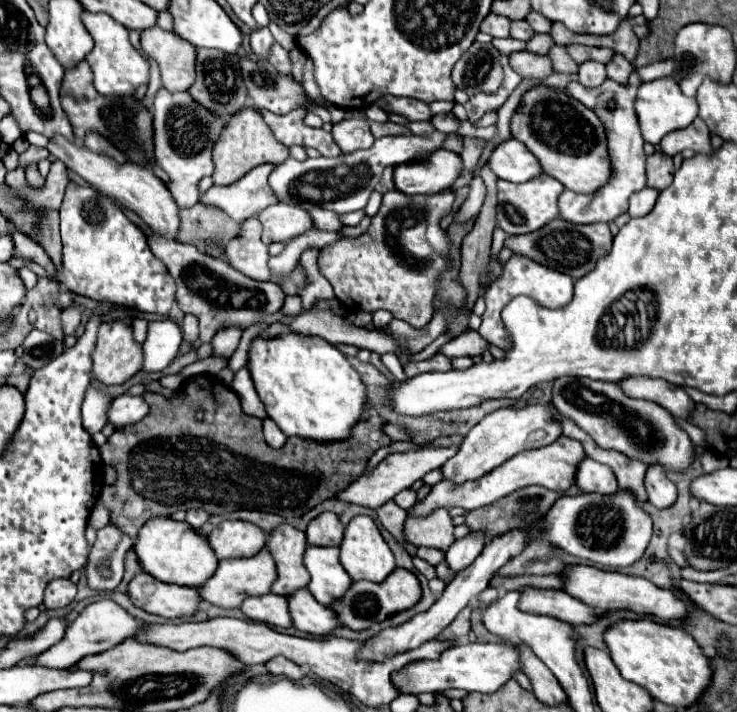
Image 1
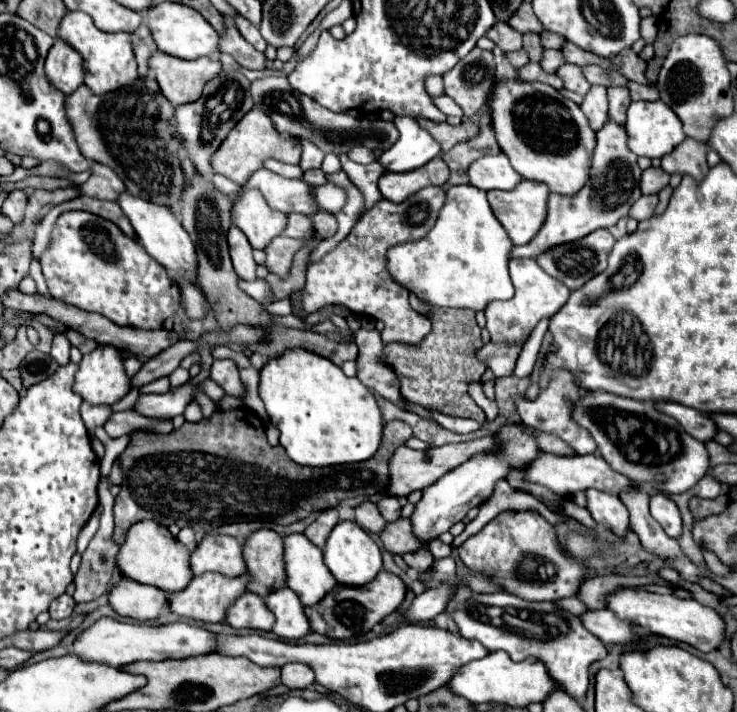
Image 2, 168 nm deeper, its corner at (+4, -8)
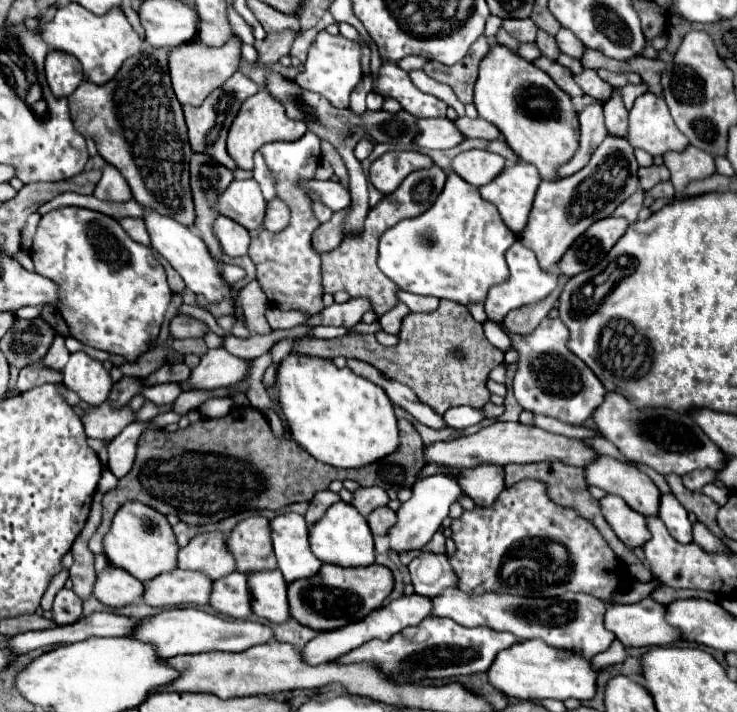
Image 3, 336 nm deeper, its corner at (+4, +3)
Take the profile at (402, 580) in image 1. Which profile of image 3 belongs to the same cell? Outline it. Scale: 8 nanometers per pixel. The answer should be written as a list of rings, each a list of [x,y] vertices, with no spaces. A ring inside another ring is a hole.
[[[323,564],[317,576],[295,580],[289,584],[289,606],[291,616],[303,626],[315,630],[337,630],[347,624],[359,622],[369,612],[381,608],[383,600],[393,590],[393,572],[387,566],[371,564],[367,568],[335,568],[333,564]]]

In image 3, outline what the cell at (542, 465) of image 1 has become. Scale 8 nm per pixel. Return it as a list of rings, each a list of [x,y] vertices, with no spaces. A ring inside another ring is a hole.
[[[597,456],[583,466],[589,486],[597,486],[609,494],[621,496],[633,510],[643,516],[653,516],[659,510],[661,492],[651,478],[639,472],[635,466],[619,462],[611,456]]]

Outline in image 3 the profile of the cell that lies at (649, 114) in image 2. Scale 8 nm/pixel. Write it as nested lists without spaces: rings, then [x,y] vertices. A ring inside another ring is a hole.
[[[647,92],[639,96],[629,112],[627,140],[651,156],[663,156],[669,150],[683,150],[689,140],[675,126],[671,112],[661,96]]]

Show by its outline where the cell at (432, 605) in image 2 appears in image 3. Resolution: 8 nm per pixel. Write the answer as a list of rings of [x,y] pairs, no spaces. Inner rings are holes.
[[[411,594],[411,596],[401,596],[397,600],[391,600],[387,606],[371,612],[365,620],[359,620],[355,624],[349,624],[349,626],[343,626],[343,628],[337,628],[337,630],[331,630],[331,632],[323,632],[319,634],[317,638],[313,638],[311,642],[307,642],[303,648],[301,648],[301,658],[307,662],[307,664],[323,664],[323,662],[331,662],[335,658],[339,658],[341,654],[373,640],[373,638],[381,638],[381,640],[387,640],[391,638],[395,632],[401,632],[403,628],[407,626],[415,626],[419,624],[423,618],[427,618],[433,610],[433,602],[429,596],[421,596],[421,594]]]

